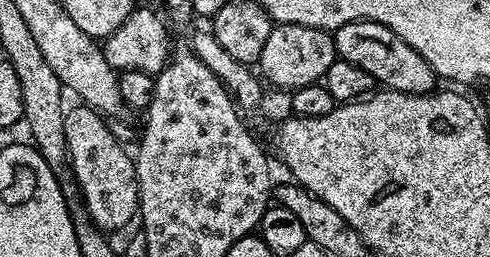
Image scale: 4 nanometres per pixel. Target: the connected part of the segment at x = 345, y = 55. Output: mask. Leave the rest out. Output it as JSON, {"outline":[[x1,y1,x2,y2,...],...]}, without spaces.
{"outline":[[352,22,343,24,332,31,333,43,337,49,337,57,347,64,355,64,355,68,363,68,374,80,387,90,398,90,404,94,427,94,434,89,435,75,433,69,402,38,395,36,391,28,378,22]]}

